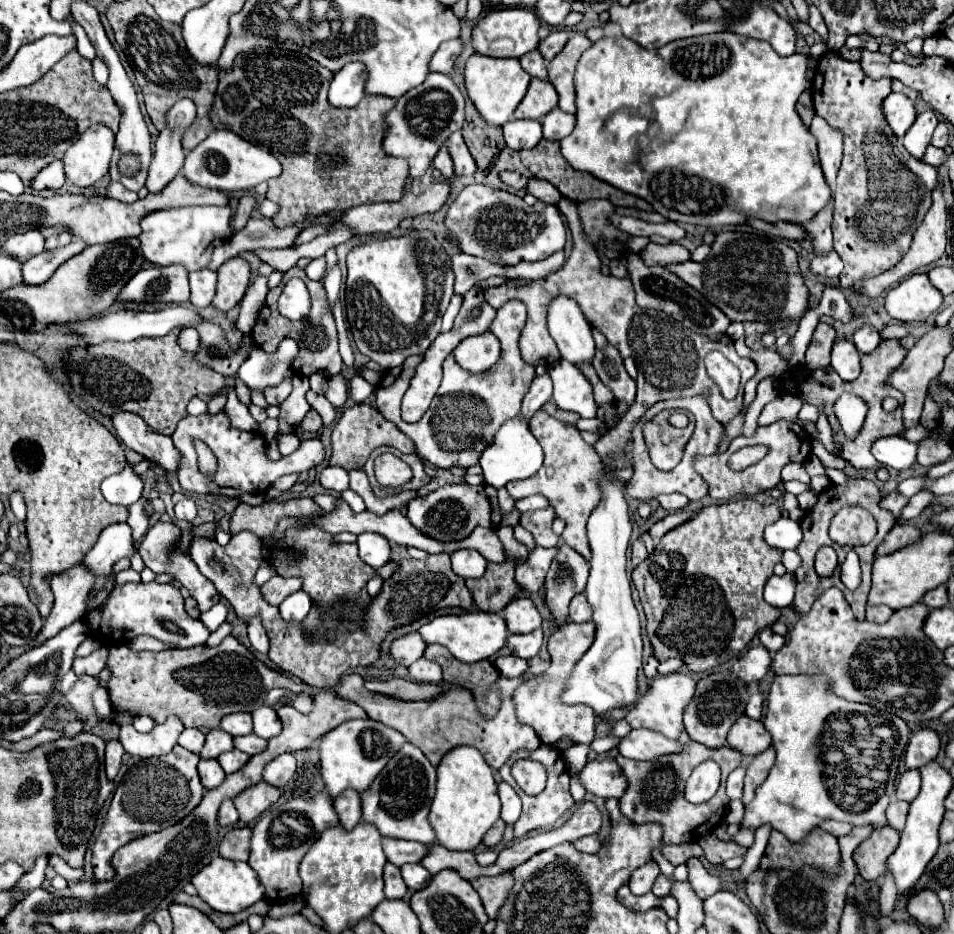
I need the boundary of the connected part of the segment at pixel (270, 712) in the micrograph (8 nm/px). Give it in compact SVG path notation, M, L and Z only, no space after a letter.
M261 706L253 712L253 724L255 724L255 734L269 740L281 732L281 720L271 706Z

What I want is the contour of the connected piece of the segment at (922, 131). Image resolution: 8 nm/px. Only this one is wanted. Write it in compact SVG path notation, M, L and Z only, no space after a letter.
M927 110L927 112L923 112L923 114L917 116L915 124L903 136L903 146L917 160L923 160L923 154L927 150L927 144L931 142L935 126L937 126L937 116L935 116L935 112Z

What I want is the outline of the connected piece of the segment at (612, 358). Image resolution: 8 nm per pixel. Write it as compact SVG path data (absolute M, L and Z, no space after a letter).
M615 346L595 348L595 356L591 360L597 376L605 386L611 388L615 400L631 404L635 400L635 380L627 374L623 366L623 358L619 356Z

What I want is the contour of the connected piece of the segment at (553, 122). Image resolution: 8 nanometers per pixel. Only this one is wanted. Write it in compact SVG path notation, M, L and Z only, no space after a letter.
M561 108L551 110L543 120L543 138L547 140L563 140L575 126L575 116L563 112Z

